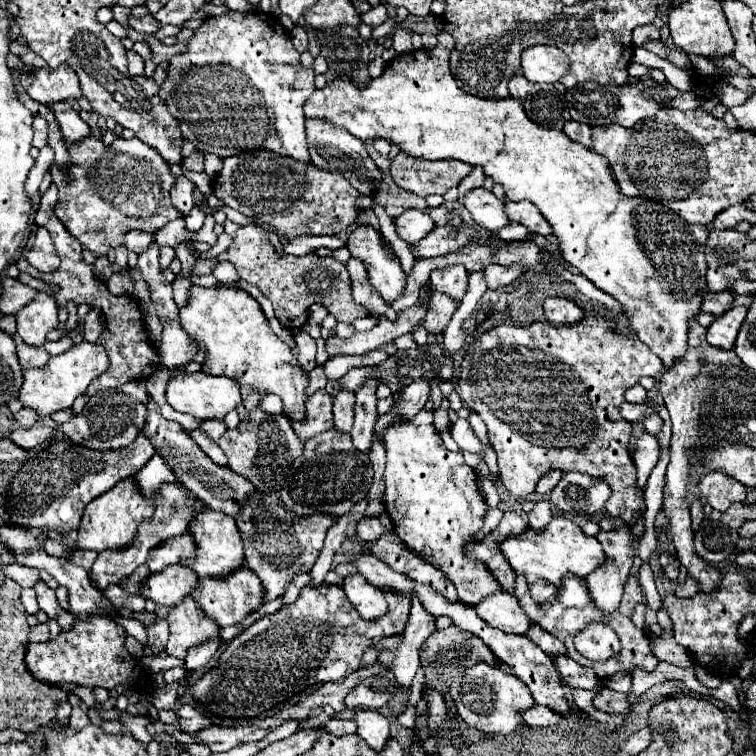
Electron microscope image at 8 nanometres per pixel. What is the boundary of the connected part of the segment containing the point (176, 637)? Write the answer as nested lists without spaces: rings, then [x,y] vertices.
[[[186,597],[178,607],[170,609],[170,639],[166,653],[184,659],[190,647],[198,647],[210,639],[218,637],[218,627],[202,615],[202,609],[194,603],[192,597]]]

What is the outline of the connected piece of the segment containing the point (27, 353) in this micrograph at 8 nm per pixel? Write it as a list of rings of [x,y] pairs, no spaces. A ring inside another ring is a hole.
[[[14,335],[12,339],[16,341],[18,359],[20,359],[22,369],[40,369],[40,367],[46,367],[48,359],[50,359],[50,353],[44,347],[30,347],[18,335]]]

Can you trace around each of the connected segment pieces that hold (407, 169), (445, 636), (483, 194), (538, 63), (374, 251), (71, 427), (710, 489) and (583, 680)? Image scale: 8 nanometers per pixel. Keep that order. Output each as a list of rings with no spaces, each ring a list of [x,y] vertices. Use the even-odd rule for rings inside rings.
[[[398,153],[392,161],[390,173],[398,187],[412,191],[420,197],[428,197],[432,193],[444,195],[450,187],[456,187],[460,179],[464,179],[470,171],[470,165],[458,163],[454,159],[426,161]]]
[[[456,625],[436,631],[430,637],[430,643],[422,647],[422,659],[438,661],[438,689],[442,689],[442,693],[448,691],[450,681],[456,675],[462,675],[480,661],[500,669],[500,659],[494,657],[490,647],[486,647],[486,643],[476,635],[462,631]]]
[[[484,187],[468,191],[464,205],[470,211],[470,215],[492,233],[498,233],[502,227],[510,223],[506,215],[506,201],[498,199],[492,191]]]
[[[534,45],[522,53],[522,71],[532,83],[556,83],[568,69],[568,57],[554,45]]]
[[[360,225],[348,235],[348,251],[352,257],[360,259],[370,275],[372,287],[392,305],[404,295],[406,273],[402,271],[400,259],[394,255],[390,245],[384,245],[382,233],[372,225]]]
[[[130,381],[116,389],[106,389],[90,397],[82,413],[74,419],[60,423],[58,429],[70,437],[74,445],[82,445],[94,451],[120,451],[128,447],[146,423],[146,399],[148,391],[142,381]]]
[[[712,471],[698,481],[700,497],[718,511],[726,511],[732,503],[742,503],[746,499],[746,487],[726,475],[724,471]]]
[[[568,655],[556,657],[556,665],[558,665],[558,671],[560,671],[562,679],[564,679],[570,687],[596,689],[596,687],[602,685],[600,677],[598,677],[592,669],[588,669],[588,667],[576,663],[576,661],[572,661]]]

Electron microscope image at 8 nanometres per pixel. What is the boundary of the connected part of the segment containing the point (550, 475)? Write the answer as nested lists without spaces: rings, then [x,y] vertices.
[[[548,471],[548,473],[538,481],[538,485],[536,485],[536,493],[538,493],[540,497],[548,495],[548,493],[556,487],[556,483],[558,483],[560,477],[562,477],[560,471]]]

